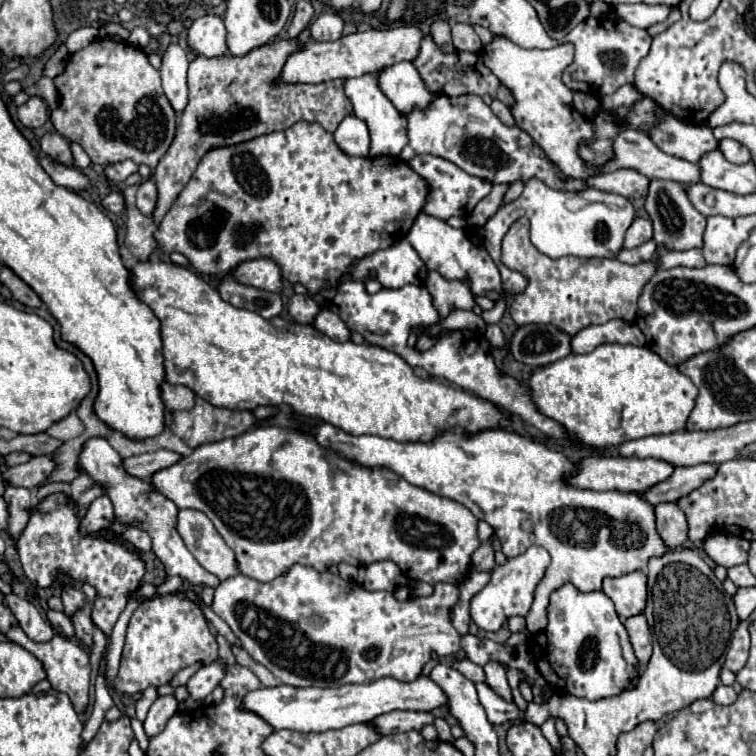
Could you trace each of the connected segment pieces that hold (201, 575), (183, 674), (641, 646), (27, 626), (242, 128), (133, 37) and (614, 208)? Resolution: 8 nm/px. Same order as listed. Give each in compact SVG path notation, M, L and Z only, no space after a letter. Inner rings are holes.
M90 438L84 442L82 452L80 452L80 466L92 476L92 480L100 482L106 488L106 494L110 496L110 500L114 504L114 516L120 522L138 526L150 534L152 552L162 560L168 576L180 576L188 584L200 586L200 588L206 588L206 586L216 588L220 584L220 578L214 576L212 572L204 570L198 564L198 560L188 552L182 538L178 536L178 532L176 532L176 514L178 514L176 504L172 504L172 500L162 496L160 492L154 492L148 482L128 476L122 468L120 454L108 444L106 438Z
M194 664L194 666L188 666L188 668L182 668L172 680L170 680L170 684L176 688L176 686L184 686L186 682L188 682L188 678L196 672L200 668L200 664Z
M644 614L628 618L626 630L628 630L628 636L630 636L632 648L638 656L638 660L640 660L640 666L646 668L646 664L650 662L650 656L652 656L652 638L650 638L650 628L648 628Z
M14 592L4 596L4 606L10 608L14 618L18 620L20 628L24 628L26 636L34 642L48 642L54 638L54 630L50 622L40 614L40 608L34 606L30 600L16 596Z
M278 40L278 42L270 42L266 46L260 46L260 48L252 50L248 56L242 56L242 58L224 56L222 60L208 60L208 62L214 62L214 64L206 66L206 70L188 70L188 108L180 116L178 132L176 132L176 138L174 138L172 146L168 148L166 156L160 160L160 164L154 170L154 180L156 180L156 186L158 186L158 204L156 204L156 210L154 210L152 218L154 218L156 224L160 224L160 220L170 210L176 196L188 184L188 180L192 178L192 172L196 170L198 162L202 160L204 152L208 152L208 148L240 144L244 140L252 140L252 138L262 136L262 134L270 134L270 132L276 132L276 130L288 130L290 126L294 126L300 120L318 122L324 130L334 132L338 128L338 124L348 114L352 114L352 104L350 104L350 100L346 98L346 94L342 90L344 80L330 80L330 82L324 82L324 84L292 84L292 86L276 84L274 78L264 78L264 80L252 80L250 82L250 74L280 74L280 68L284 66L284 60L288 58L288 54L296 52L296 48L300 48L298 40Z
M134 28L134 30L130 32L128 44L132 44L132 46L136 46L136 48L142 50L142 48L146 48L148 40L150 40L150 34L148 34L144 28Z
M532 178L524 184L524 192L520 194L520 198L514 200L512 204L504 204L496 212L496 216L492 220L488 220L488 224L480 230L482 232L482 244L488 250L488 254L492 256L492 260L496 262L496 266L502 274L504 290L508 294L518 294L528 284L524 274L510 270L500 260L500 242L506 236L508 228L512 226L512 220L516 220L516 218L524 216L530 220L530 242L550 258L562 258L562 256L614 258L616 252L620 252L620 248L624 244L624 234L636 216L632 202L624 196L602 192L596 188L588 188L574 198L580 198L584 202L584 206L578 210L570 210L568 192L552 190L544 182L540 182L538 178Z

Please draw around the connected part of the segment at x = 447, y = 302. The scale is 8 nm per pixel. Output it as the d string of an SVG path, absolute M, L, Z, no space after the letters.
M428 272L426 288L434 296L434 304L440 312L440 318L446 318L450 310L454 308L464 308L472 310L474 306L474 294L464 280L446 280L438 272Z

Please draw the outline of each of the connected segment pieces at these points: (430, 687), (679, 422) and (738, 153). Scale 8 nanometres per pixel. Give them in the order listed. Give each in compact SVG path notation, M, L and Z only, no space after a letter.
M420 676L414 682L402 682L396 678L380 678L370 684L346 684L340 688L292 688L280 684L274 688L258 688L244 698L244 708L262 716L274 730L292 728L298 732L326 732L340 730L350 724L370 722L382 714L394 710L432 712L446 706L448 698L444 690L430 678Z
M602 344L590 354L570 354L546 368L532 374L528 386L532 388L532 400L536 400L542 414L552 416L568 428L568 432L594 448L618 446L626 440L644 438L650 434L670 434L686 428L688 416L696 406L698 388L676 366L666 364L648 346L622 346Z
M720 140L720 150L732 164L746 164L752 160L748 148L736 140Z

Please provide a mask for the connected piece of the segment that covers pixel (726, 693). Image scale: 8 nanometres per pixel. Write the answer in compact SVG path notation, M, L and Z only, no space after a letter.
M718 684L716 692L712 694L712 700L720 706L730 706L730 704L736 702L736 698L738 698L738 694L734 692L734 688L726 686L726 684Z

